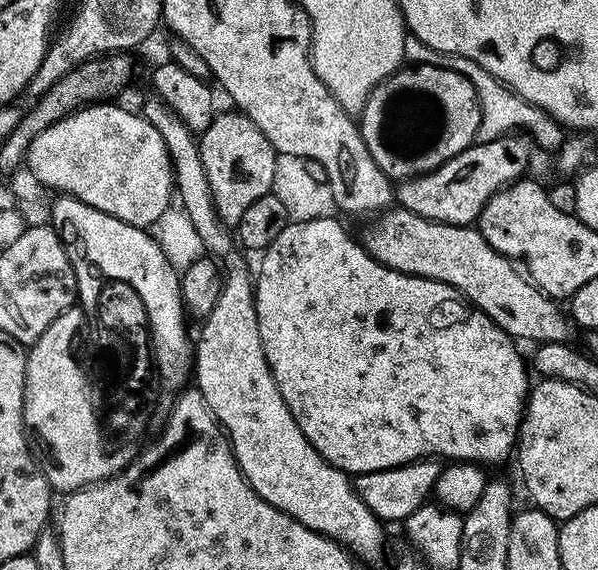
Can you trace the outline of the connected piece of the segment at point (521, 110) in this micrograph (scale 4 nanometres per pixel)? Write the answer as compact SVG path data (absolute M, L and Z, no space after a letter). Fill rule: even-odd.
M406 34L405 59L410 64L426 63L427 65L441 66L443 69L451 69L455 73L465 75L471 81L471 85L477 91L477 100L480 102L480 125L477 130L477 143L486 143L495 140L500 135L510 133L524 133L533 140L538 148L541 147L550 153L560 151L567 138L567 131L557 120L552 119L547 112L535 105L528 103L523 97L516 95L509 87L501 83L494 75L487 73L483 65L471 61L467 57L458 55L442 55L441 52L431 49L431 45L423 45L419 37Z

